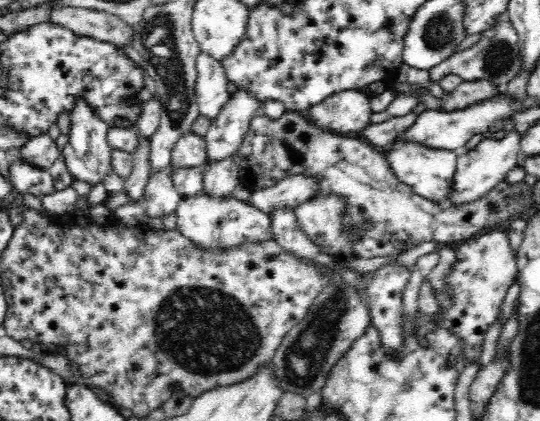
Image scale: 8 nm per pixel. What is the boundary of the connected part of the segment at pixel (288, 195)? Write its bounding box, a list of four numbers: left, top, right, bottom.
[248,177,318,214]

